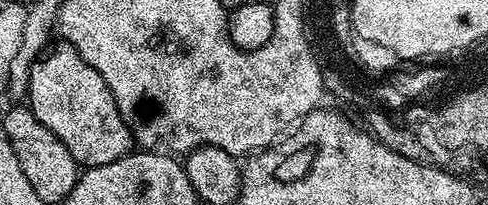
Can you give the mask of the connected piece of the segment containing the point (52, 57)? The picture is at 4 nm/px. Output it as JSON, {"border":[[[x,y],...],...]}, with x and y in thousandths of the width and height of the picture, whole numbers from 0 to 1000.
{"border":[[[141,220],[98,239],[64,317],[51,478],[68,566],[141,722],[164,815],[230,800],[270,727],[268,634],[232,488],[232,449],[223,449],[215,390]]]}

